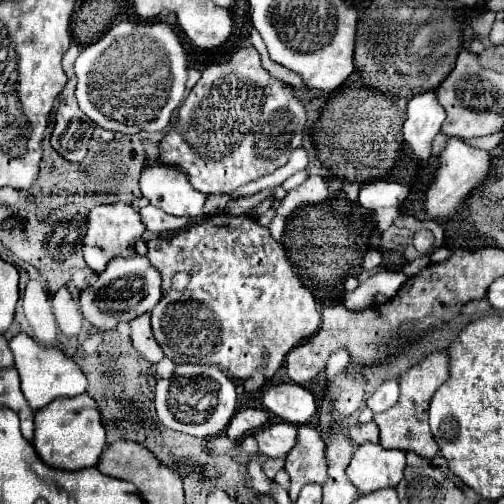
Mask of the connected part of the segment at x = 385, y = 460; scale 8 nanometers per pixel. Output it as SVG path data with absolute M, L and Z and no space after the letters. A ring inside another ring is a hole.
M365 442L355 448L347 476L353 486L367 494L381 488L395 488L405 470L405 452L387 450L381 444Z

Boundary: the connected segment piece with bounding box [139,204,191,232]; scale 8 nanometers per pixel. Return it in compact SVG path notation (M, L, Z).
M145 206L139 210L141 212L141 218L147 226L147 230L151 232L167 232L167 230L179 230L179 228L185 228L191 218L175 218L175 216L169 216L165 214L163 210L155 208L155 206Z

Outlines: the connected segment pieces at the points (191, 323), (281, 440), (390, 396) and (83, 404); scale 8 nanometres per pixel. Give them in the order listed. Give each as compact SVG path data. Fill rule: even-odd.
M211 216L199 224L179 230L175 236L153 238L147 246L147 258L163 276L163 298L151 312L153 336L165 356L177 364L213 364L237 380L249 380L257 368L263 368L265 378L273 380L287 352L315 334L321 324L317 302L293 274L293 266L289 266L285 250L281 250L281 244L269 234L269 230L259 226L251 216ZM177 272L189 274L189 284L181 292L171 286ZM265 350L269 352L269 358L263 356Z
M287 422L263 426L253 436L259 442L259 452L269 458L285 458L297 444L297 428Z
M395 380L385 382L383 386L377 388L377 392L367 400L367 406L373 412L385 412L399 400L399 384Z
M79 394L73 398L57 398L43 410L35 412L35 438L33 446L41 460L59 470L81 470L97 466L105 450L105 428L97 404L89 394Z

